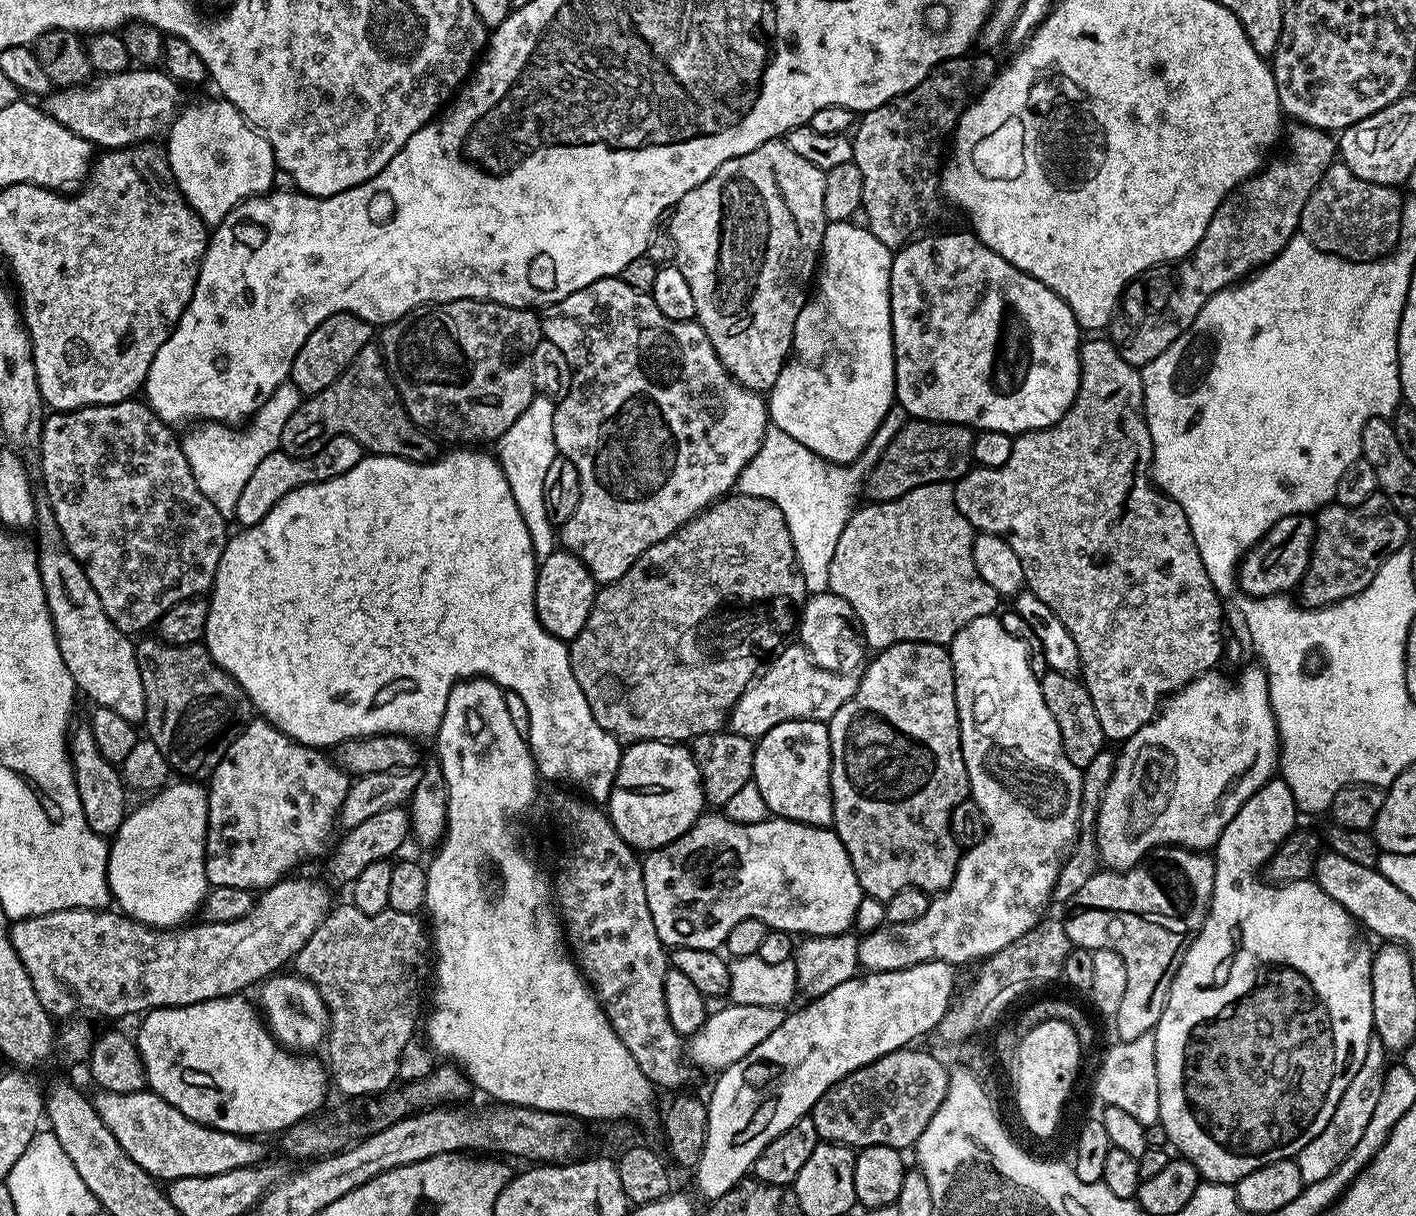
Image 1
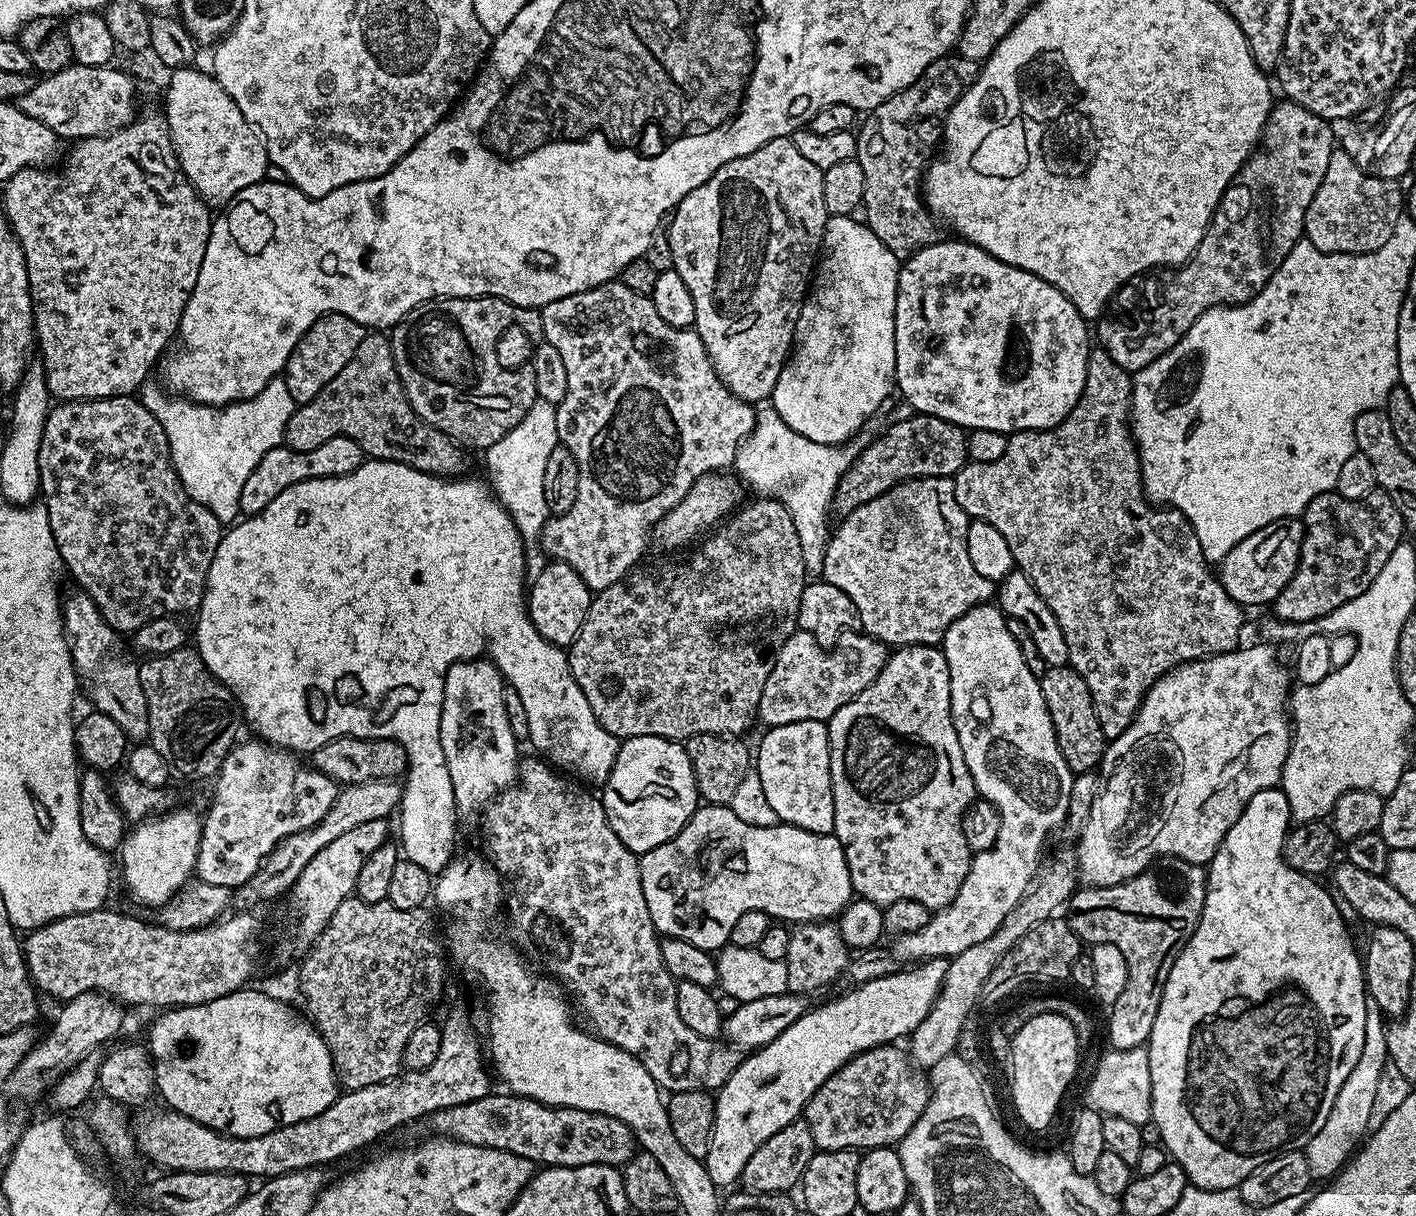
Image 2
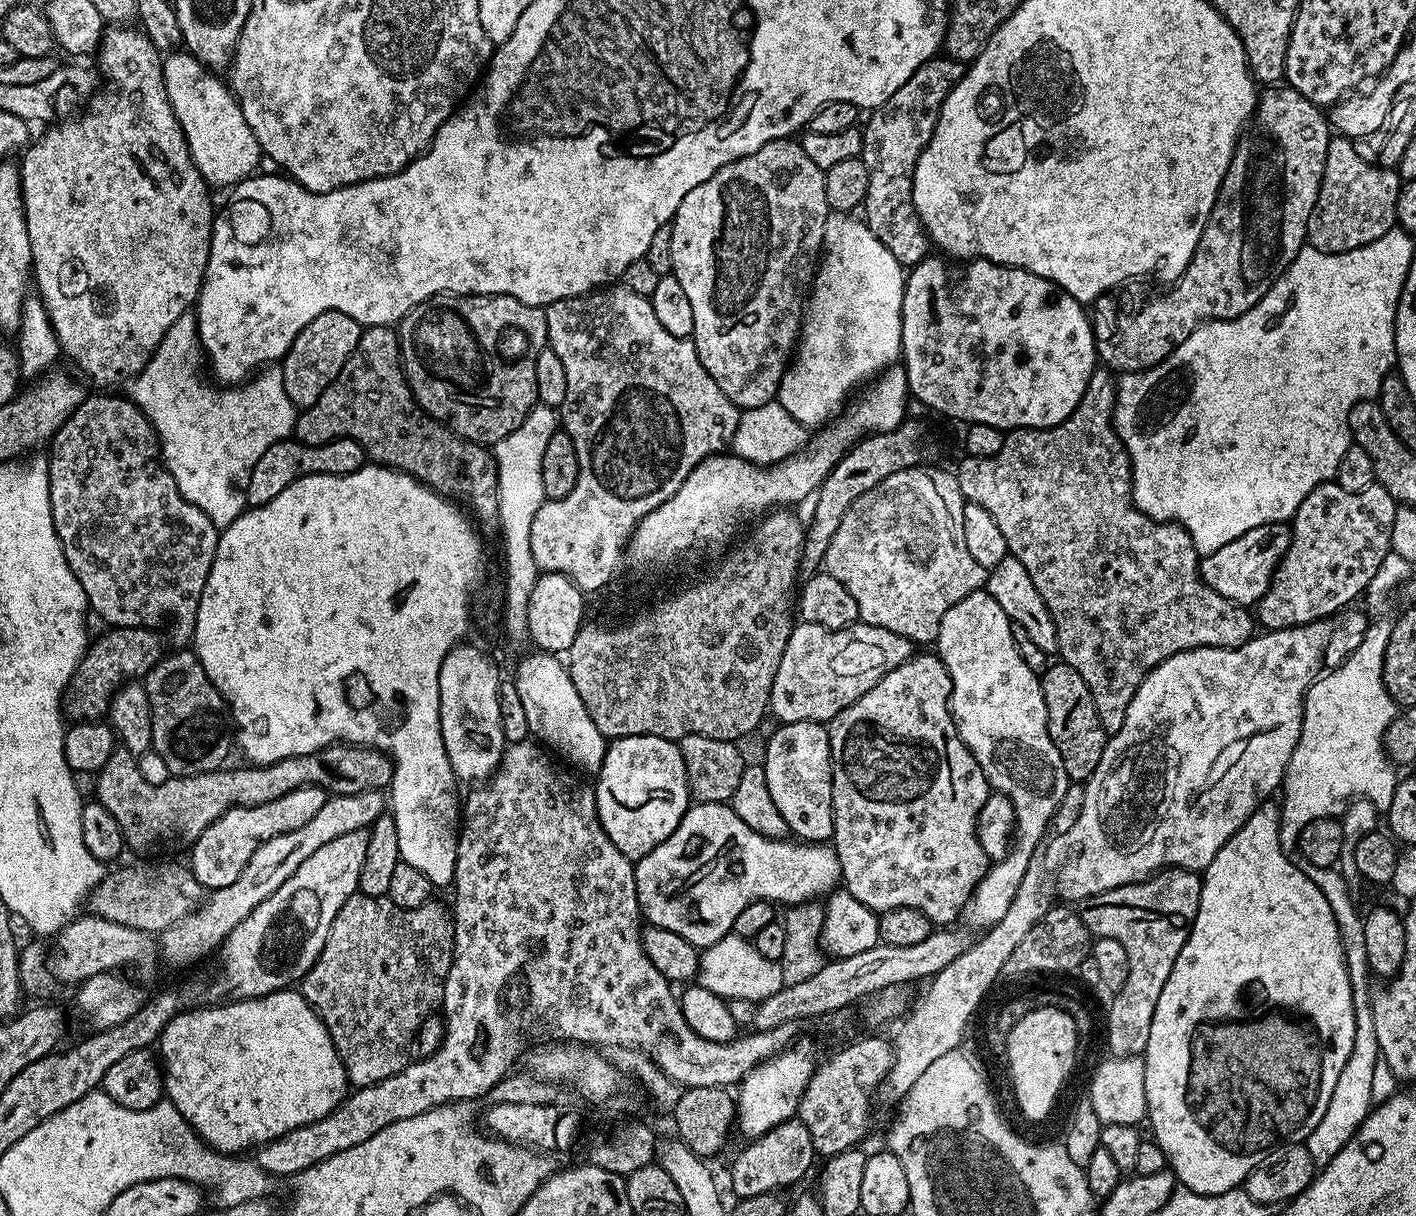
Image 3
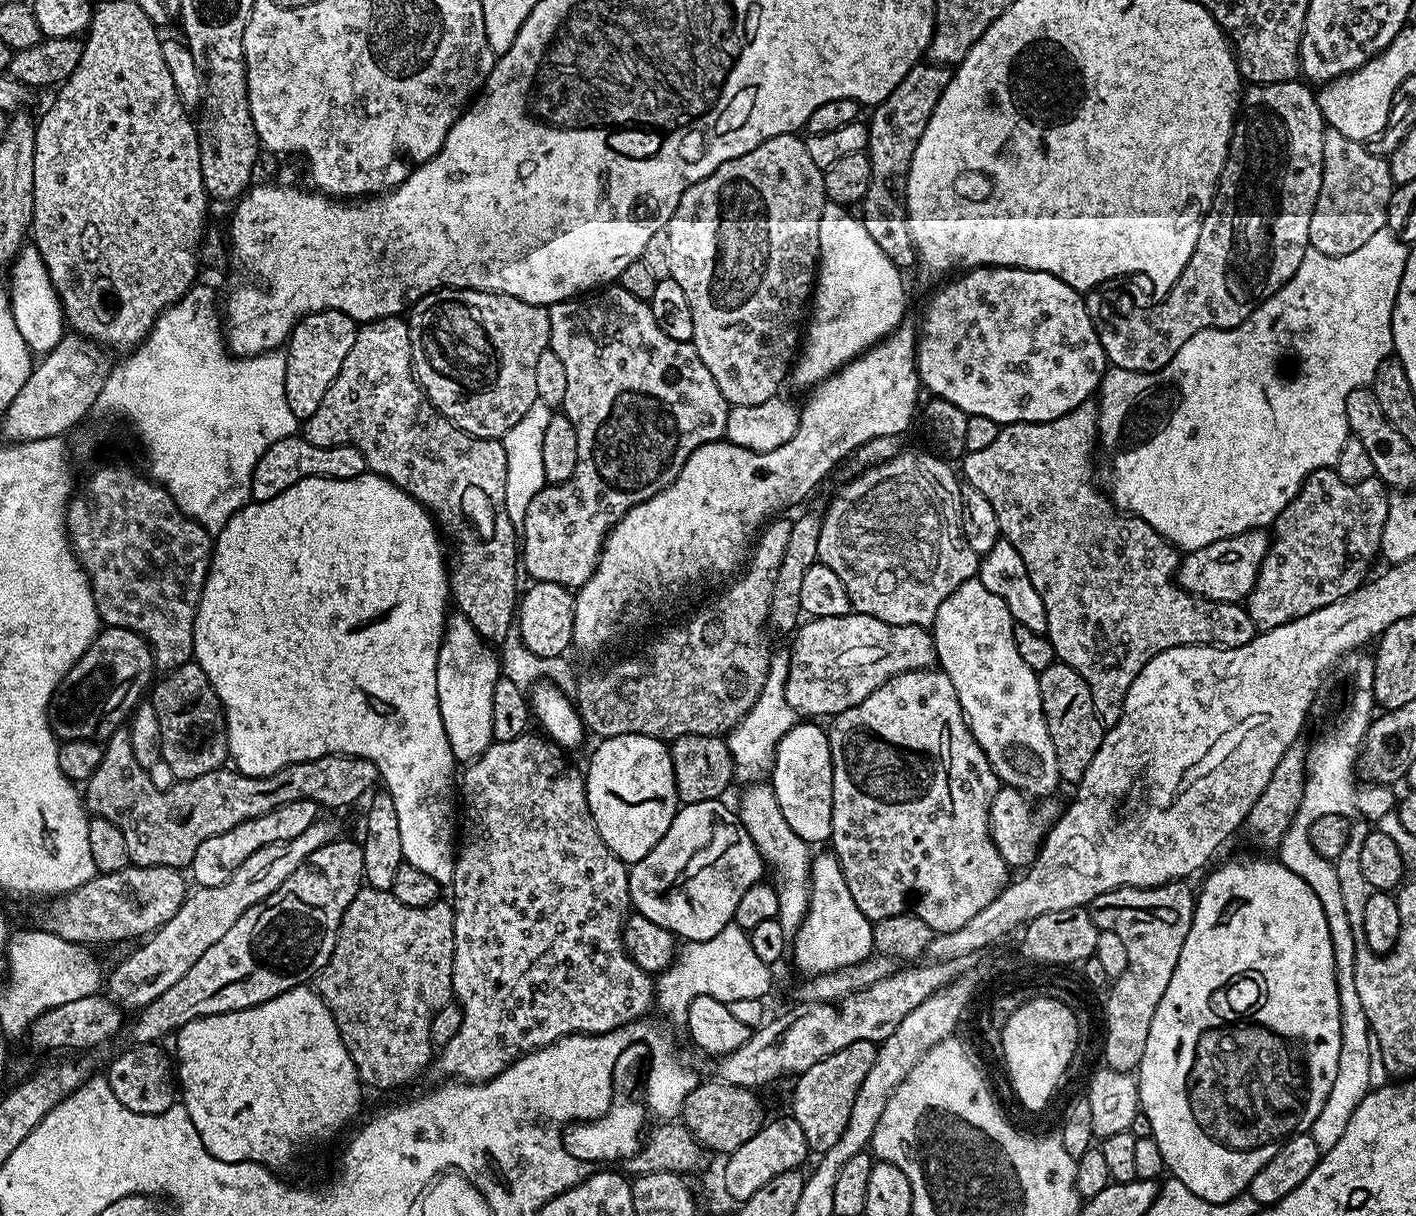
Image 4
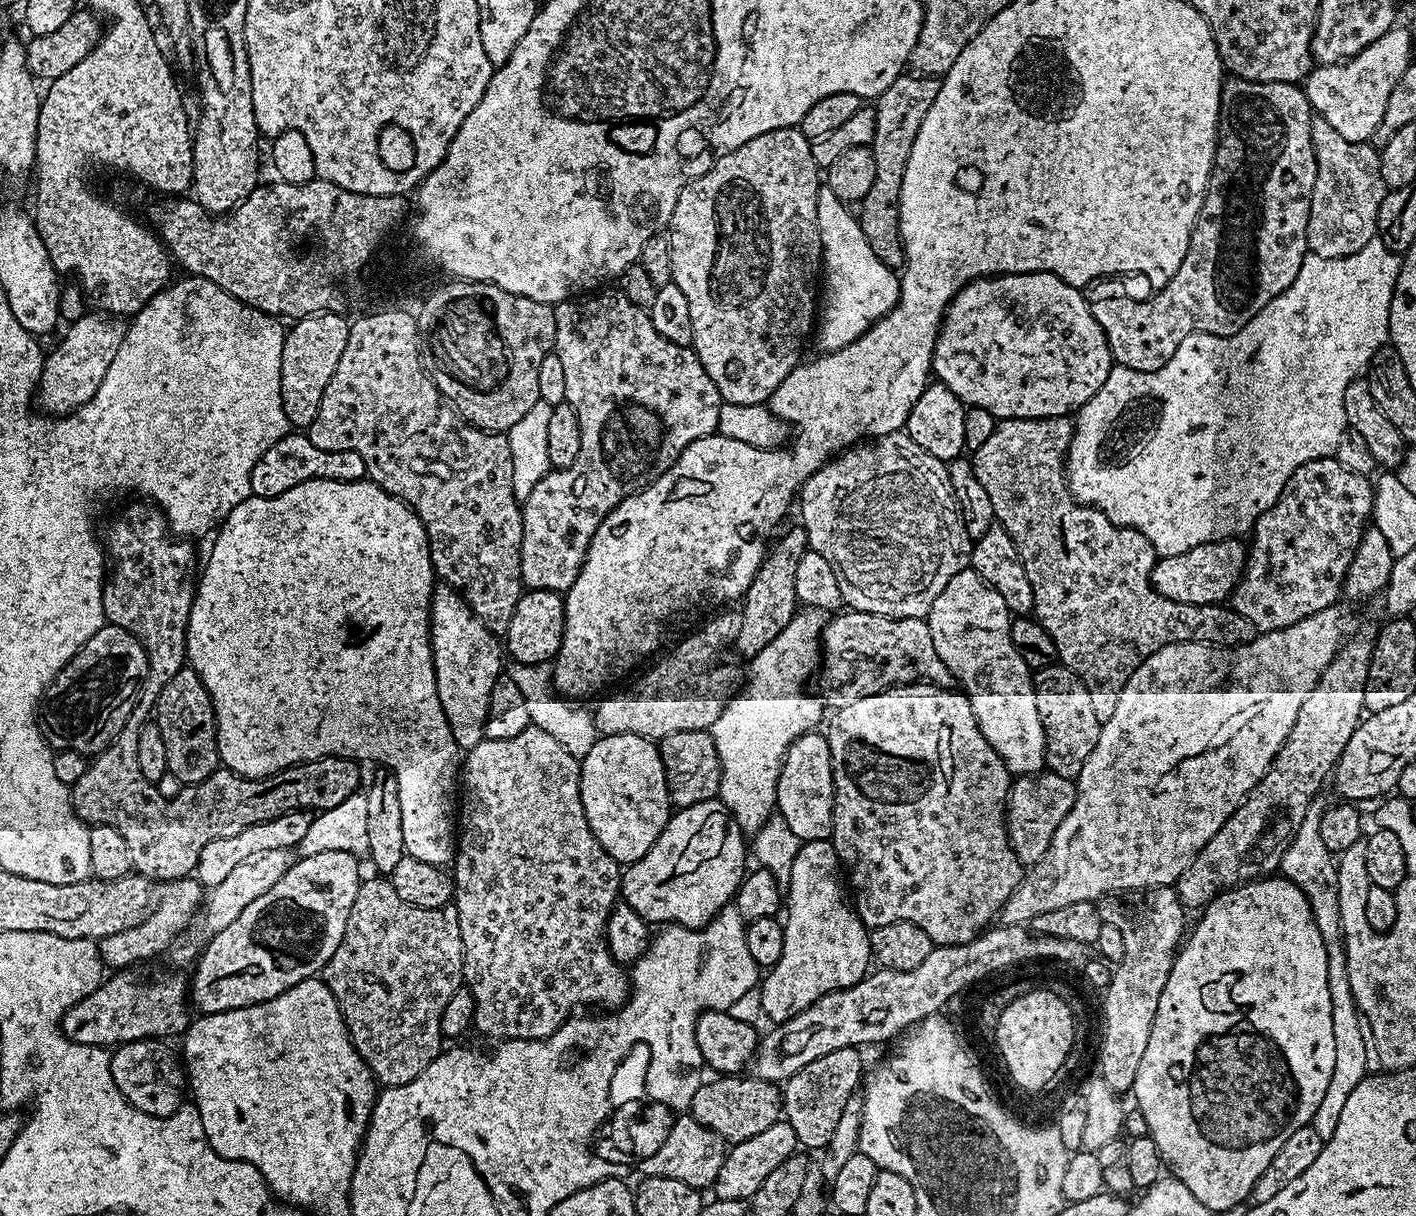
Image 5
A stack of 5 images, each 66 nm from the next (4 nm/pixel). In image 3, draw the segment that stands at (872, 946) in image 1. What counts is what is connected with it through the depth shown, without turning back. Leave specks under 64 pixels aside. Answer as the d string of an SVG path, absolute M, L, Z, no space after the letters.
M986 590L971 592L946 610L934 641L935 651L950 674L950 707L958 734L974 754L978 766L982 766L989 789L1010 798L1016 815L1014 843L1007 855L995 861L976 883L974 894L963 910L962 920L969 924L969 929L997 924L1002 914L1010 910L1022 878L1033 867L1032 855L1044 831L1050 828L1062 798L1066 798L1070 783L1066 766L1062 766L1062 754L1058 754L1058 746L1054 746L1048 733L1040 676L1022 662L1012 625L1006 610Z

